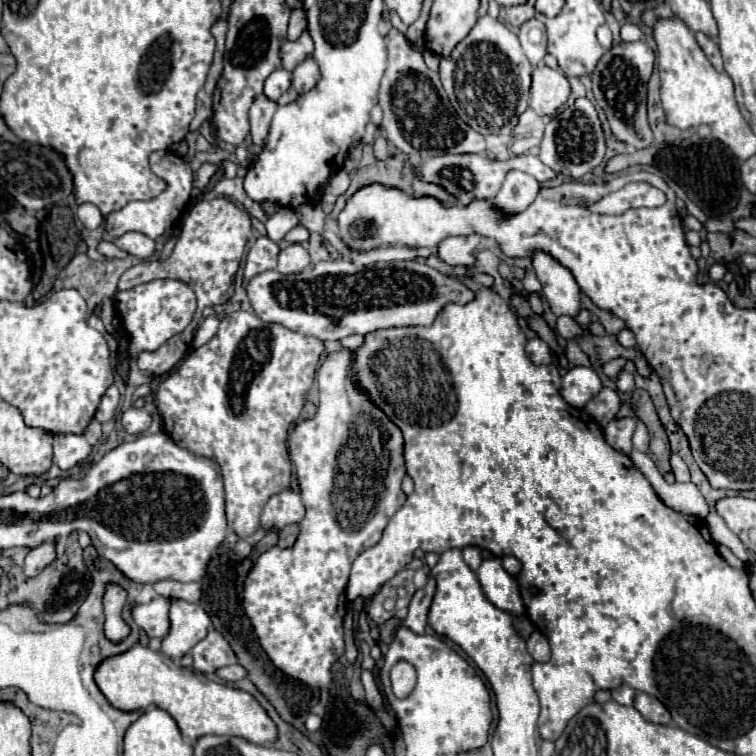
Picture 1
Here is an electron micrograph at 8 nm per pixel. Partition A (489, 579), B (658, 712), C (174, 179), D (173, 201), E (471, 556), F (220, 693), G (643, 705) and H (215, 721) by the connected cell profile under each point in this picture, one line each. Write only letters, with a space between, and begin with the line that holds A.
A
B G
C D
E
F H

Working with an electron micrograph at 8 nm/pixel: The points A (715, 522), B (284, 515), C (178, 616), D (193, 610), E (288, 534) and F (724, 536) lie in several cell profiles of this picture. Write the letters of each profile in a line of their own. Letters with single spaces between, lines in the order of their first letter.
A F
B
C D
E

